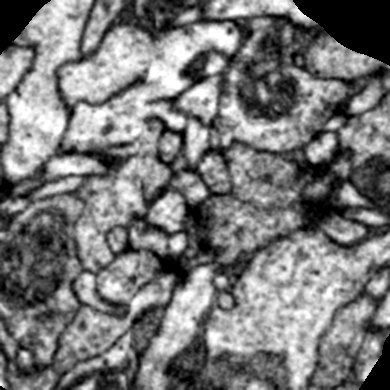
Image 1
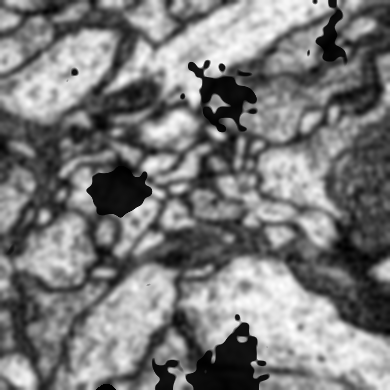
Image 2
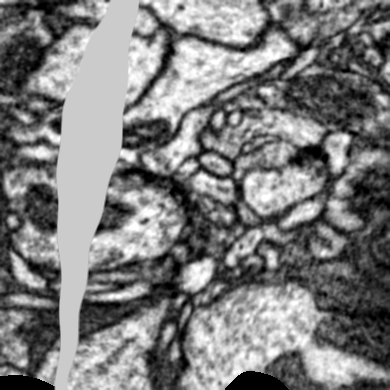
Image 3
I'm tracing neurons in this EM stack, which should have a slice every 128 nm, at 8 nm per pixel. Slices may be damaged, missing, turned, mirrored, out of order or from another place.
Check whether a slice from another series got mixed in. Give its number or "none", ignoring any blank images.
none

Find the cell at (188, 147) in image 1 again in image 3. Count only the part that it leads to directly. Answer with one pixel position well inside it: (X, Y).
(228, 192)

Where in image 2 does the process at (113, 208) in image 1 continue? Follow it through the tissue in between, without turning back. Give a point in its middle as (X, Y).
(310, 119)

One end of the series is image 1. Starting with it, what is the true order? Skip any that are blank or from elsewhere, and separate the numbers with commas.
1, 3, 2

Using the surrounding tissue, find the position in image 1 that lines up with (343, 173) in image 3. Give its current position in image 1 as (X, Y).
(96, 311)

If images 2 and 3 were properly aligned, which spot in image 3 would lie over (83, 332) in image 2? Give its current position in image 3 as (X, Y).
(91, 347)

